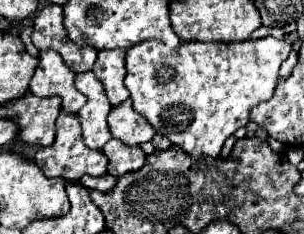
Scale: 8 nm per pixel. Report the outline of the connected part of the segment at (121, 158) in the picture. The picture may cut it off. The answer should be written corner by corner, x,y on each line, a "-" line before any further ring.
112,138
104,150
102,150
108,158
108,172
118,176
124,176
128,172
136,172
144,166
146,154
142,152
142,148
130,148
126,144
122,144
120,140

